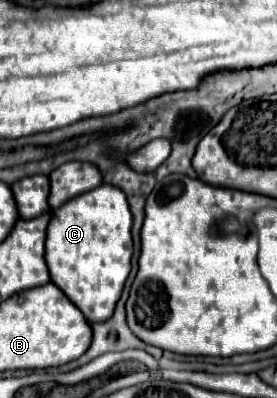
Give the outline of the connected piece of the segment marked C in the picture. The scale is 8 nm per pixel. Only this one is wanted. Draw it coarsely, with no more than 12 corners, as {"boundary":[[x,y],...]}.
{"boundary":[[108,183],[52,211],[46,263],[88,323],[130,273],[132,211]]}

